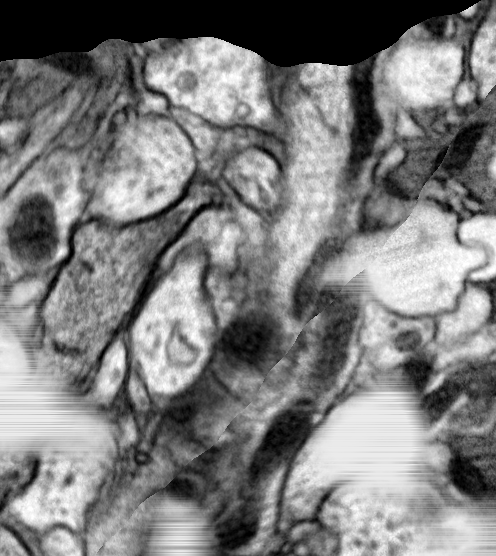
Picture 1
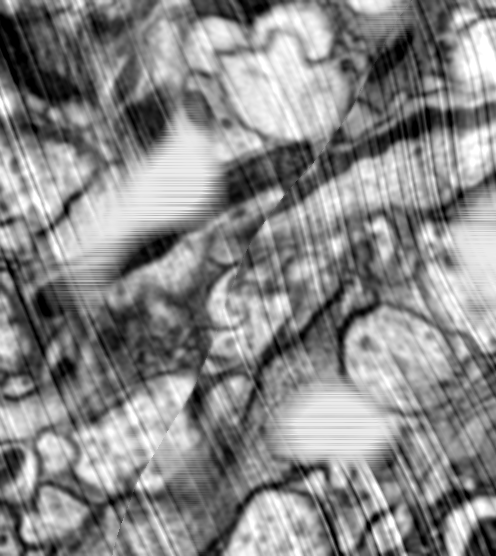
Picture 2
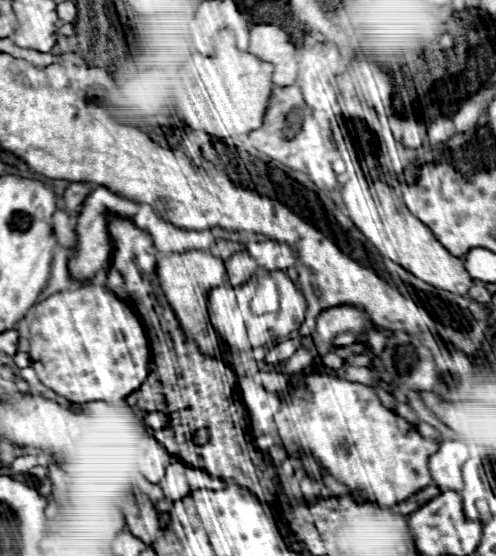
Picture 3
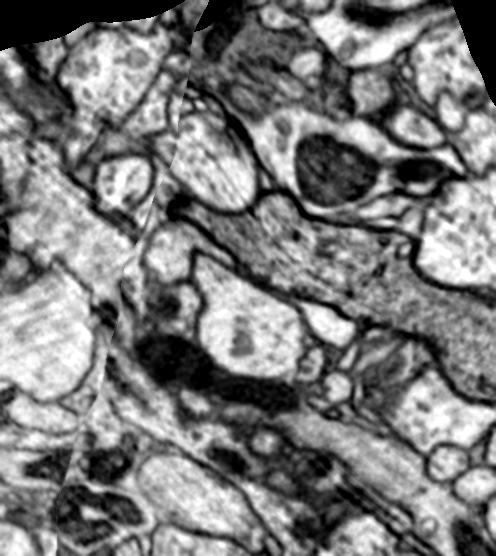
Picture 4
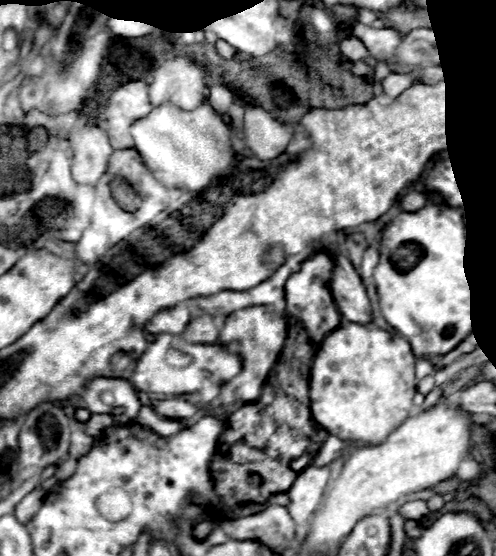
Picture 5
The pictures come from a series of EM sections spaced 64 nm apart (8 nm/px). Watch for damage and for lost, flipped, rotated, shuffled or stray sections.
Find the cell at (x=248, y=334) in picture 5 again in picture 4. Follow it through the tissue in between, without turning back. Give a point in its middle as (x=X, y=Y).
(x=171, y=251)

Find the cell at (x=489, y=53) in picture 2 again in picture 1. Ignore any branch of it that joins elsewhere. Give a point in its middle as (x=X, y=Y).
(x=420, y=78)

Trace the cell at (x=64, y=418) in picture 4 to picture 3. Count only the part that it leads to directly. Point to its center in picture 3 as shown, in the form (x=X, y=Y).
(x=269, y=43)

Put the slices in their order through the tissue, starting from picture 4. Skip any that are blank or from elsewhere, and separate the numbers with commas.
4, 1, 2, 3, 5

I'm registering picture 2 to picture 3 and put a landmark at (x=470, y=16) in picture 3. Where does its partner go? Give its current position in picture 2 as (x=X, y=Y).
(x=31, y=22)

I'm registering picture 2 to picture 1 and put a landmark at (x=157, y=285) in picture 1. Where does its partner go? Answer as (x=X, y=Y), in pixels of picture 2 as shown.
(x=280, y=333)

